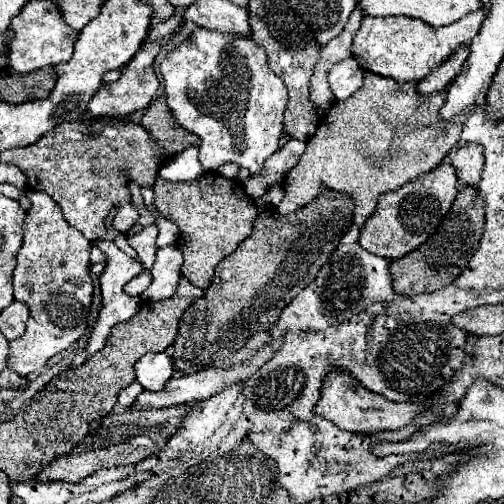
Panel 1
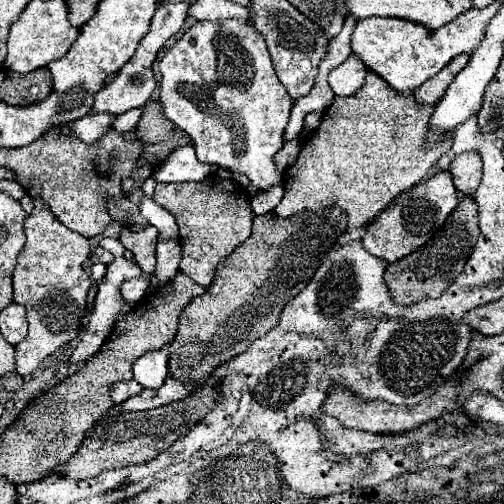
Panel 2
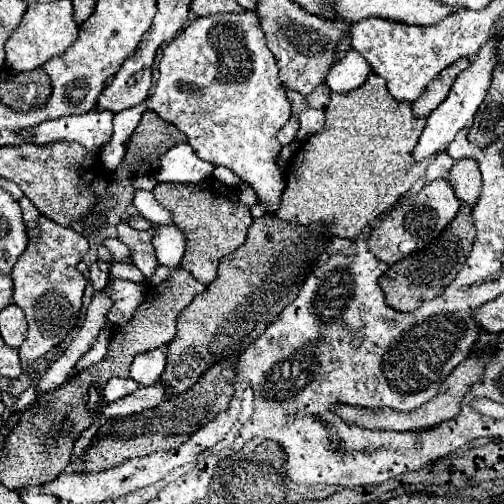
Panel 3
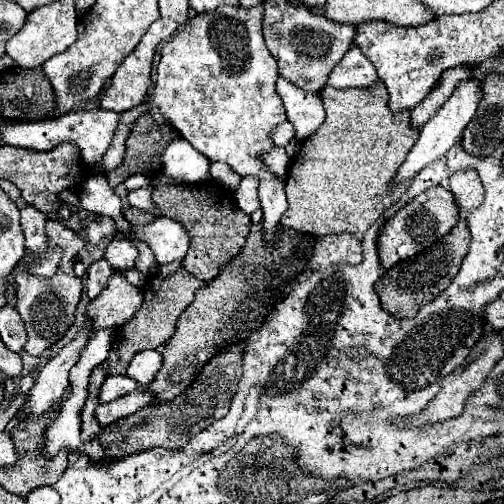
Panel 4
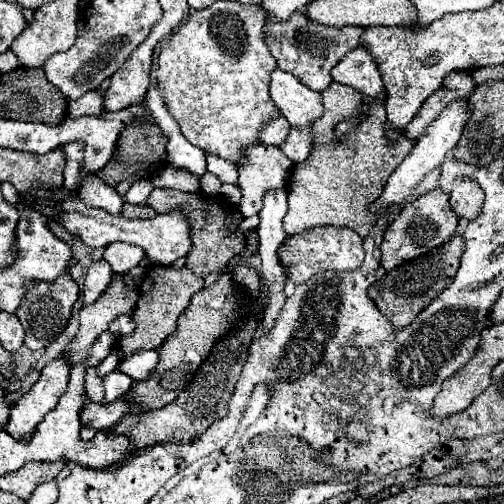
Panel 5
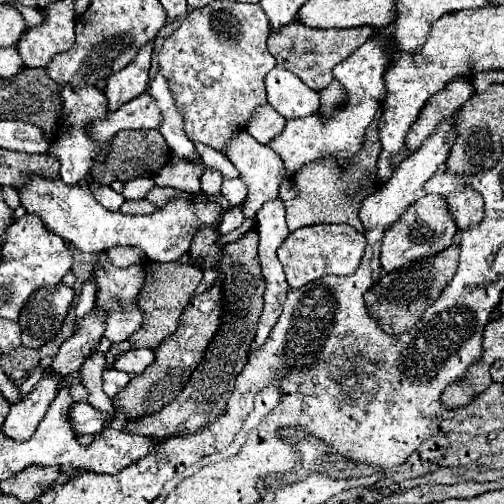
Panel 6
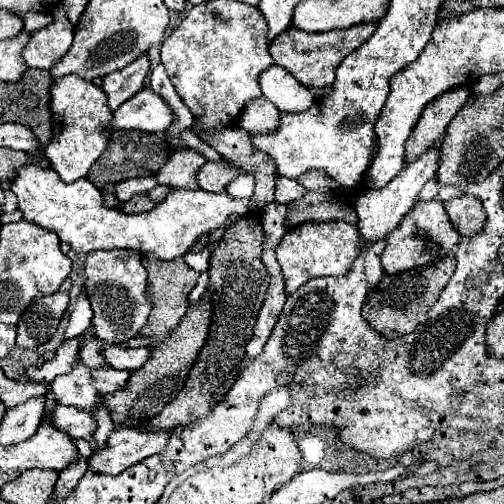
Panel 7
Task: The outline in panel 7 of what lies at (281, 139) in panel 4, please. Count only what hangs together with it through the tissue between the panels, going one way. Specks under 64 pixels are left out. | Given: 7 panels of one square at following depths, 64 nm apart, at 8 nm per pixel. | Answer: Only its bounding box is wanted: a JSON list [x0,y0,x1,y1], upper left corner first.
[240,98,280,134]

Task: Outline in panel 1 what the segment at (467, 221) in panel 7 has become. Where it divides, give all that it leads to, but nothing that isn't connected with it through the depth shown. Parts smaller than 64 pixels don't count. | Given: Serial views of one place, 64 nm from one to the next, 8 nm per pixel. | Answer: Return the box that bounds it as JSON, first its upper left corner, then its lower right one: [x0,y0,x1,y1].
[448,144,484,186]

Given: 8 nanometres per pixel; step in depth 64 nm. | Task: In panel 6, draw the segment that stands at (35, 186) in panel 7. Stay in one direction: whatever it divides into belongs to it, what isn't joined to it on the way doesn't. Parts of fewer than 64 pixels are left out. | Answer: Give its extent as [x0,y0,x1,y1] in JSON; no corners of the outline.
[18,176,230,262]

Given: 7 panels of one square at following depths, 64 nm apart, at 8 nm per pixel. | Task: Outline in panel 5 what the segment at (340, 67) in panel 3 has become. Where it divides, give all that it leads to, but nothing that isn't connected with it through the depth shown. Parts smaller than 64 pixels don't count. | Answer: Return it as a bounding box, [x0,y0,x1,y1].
[331,46,384,98]

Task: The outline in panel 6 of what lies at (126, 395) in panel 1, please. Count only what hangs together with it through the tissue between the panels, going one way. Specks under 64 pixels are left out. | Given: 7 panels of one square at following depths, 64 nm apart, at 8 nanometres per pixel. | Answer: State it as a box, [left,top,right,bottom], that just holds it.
[102,370,130,398]

